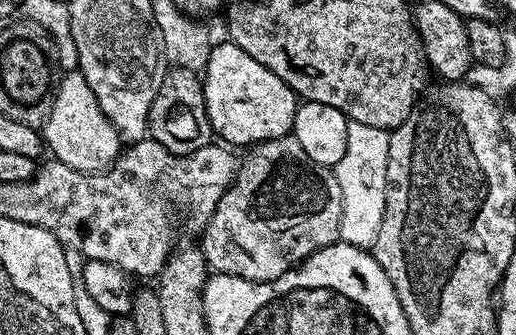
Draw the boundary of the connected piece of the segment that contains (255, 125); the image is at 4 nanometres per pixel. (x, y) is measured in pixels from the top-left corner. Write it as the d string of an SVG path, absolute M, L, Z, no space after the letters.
M223 40L213 47L204 69L202 87L210 126L215 135L231 147L249 148L256 142L287 137L293 131L294 117L300 105L294 91L280 80L280 76L264 68L260 60L252 60L252 56L235 42Z

